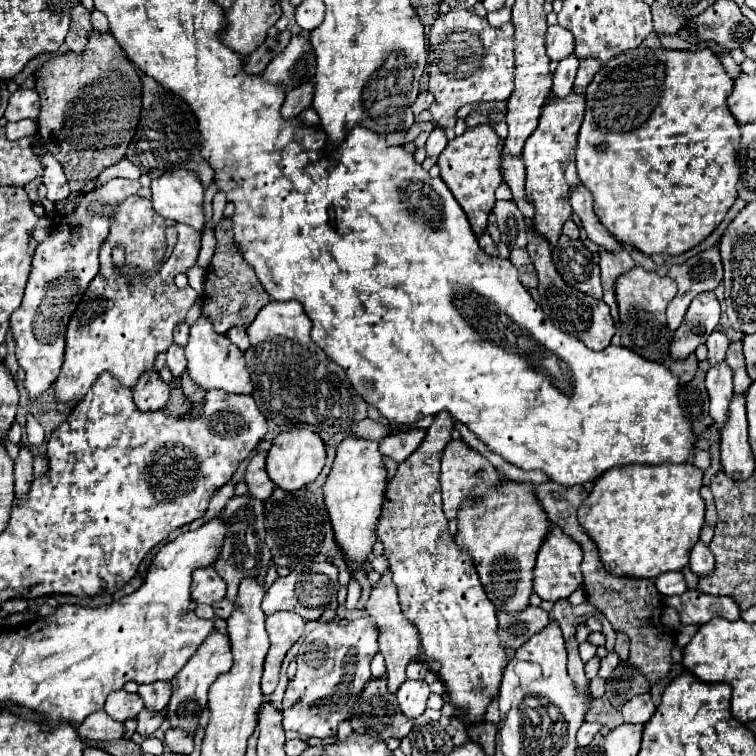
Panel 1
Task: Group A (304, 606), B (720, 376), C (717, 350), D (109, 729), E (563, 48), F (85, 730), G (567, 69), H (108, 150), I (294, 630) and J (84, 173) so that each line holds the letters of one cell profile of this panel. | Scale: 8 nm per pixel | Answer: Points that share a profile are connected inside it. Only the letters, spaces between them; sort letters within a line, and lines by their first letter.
A
B
C
D F
E
G
H J
I

